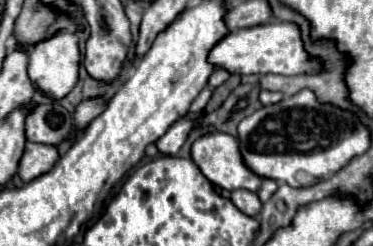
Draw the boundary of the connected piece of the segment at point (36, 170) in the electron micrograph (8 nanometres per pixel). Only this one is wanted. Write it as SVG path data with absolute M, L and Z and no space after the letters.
M27 143L25 153L19 161L19 177L27 183L43 173L47 173L59 159L57 147L45 147L41 143Z

